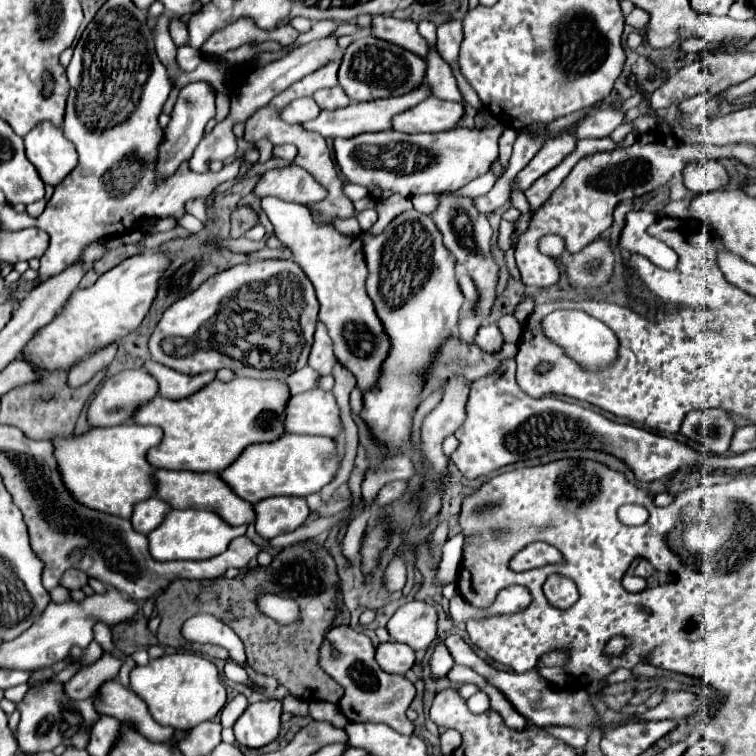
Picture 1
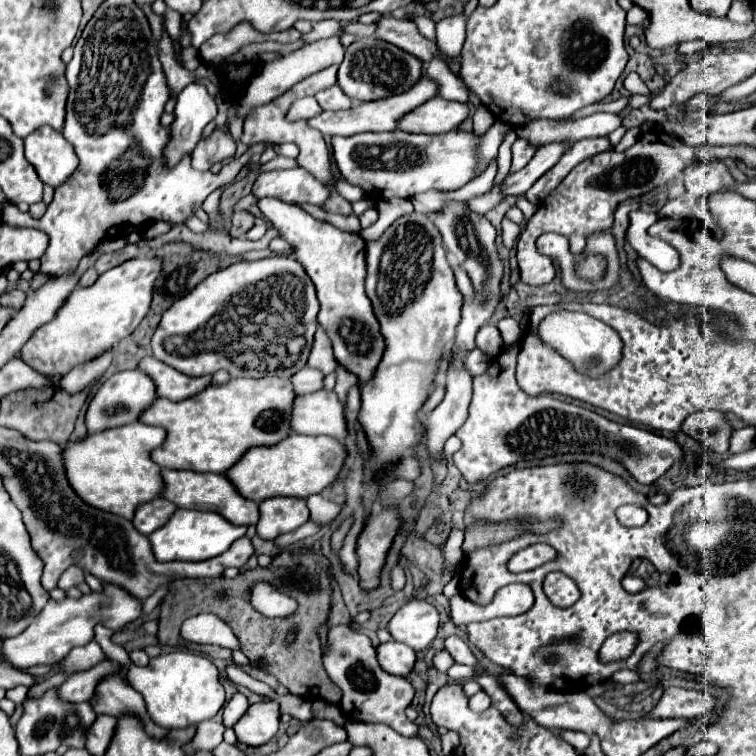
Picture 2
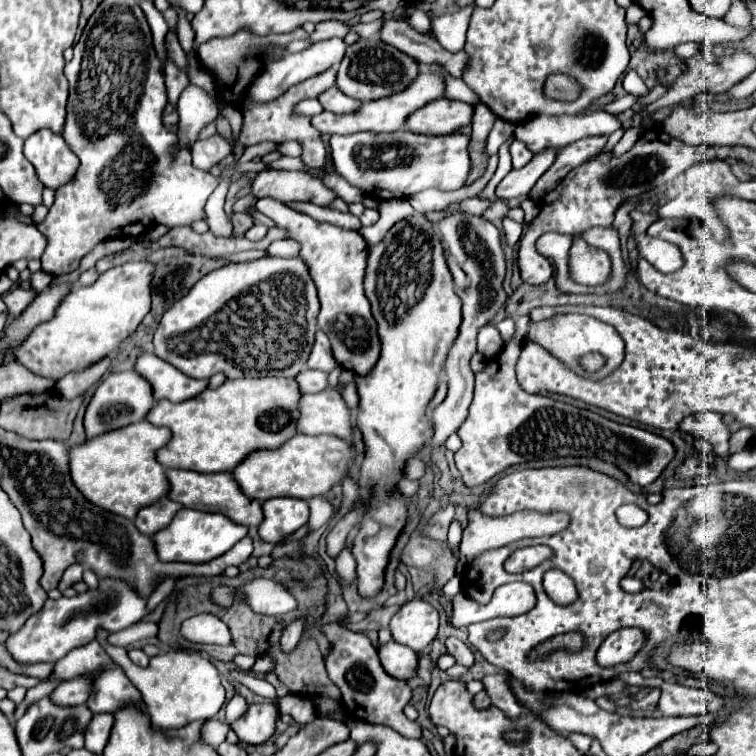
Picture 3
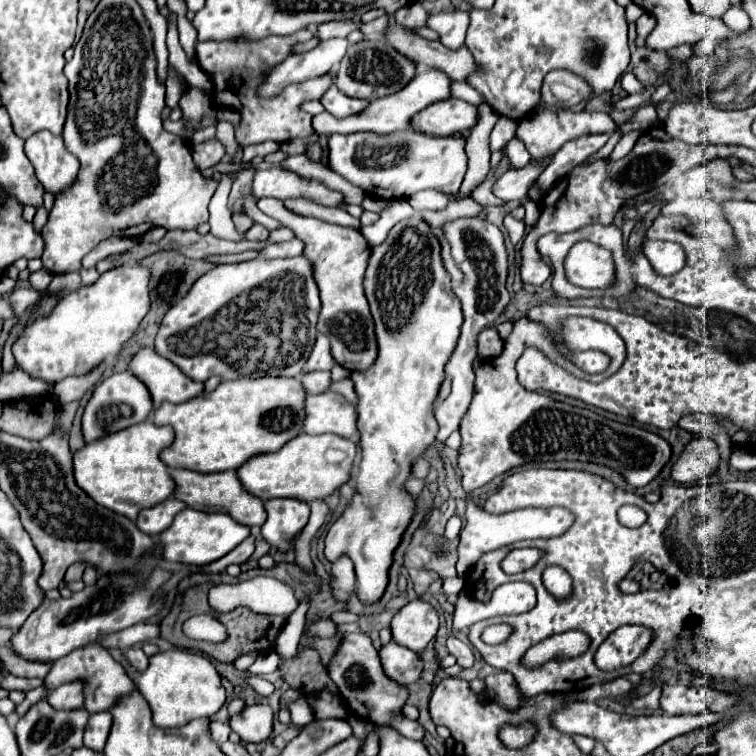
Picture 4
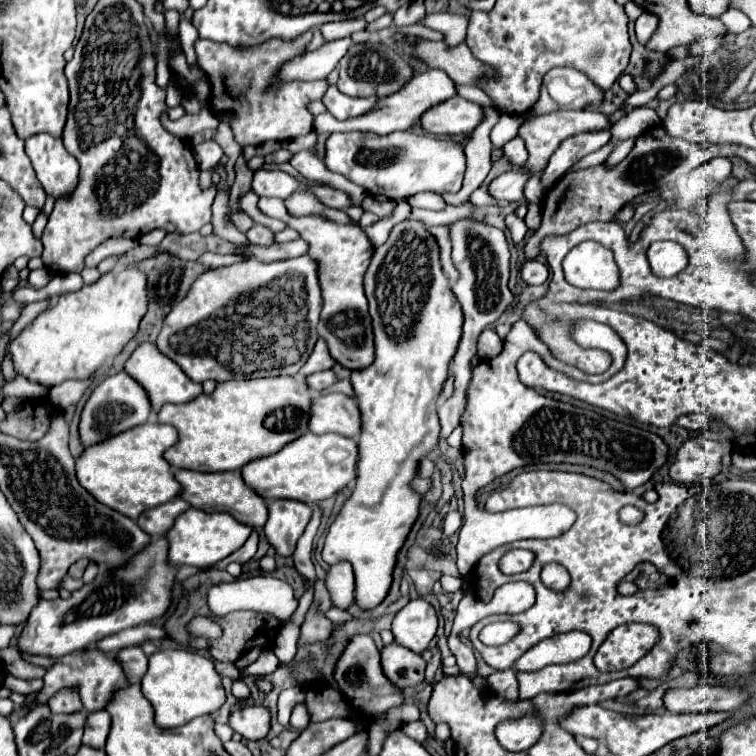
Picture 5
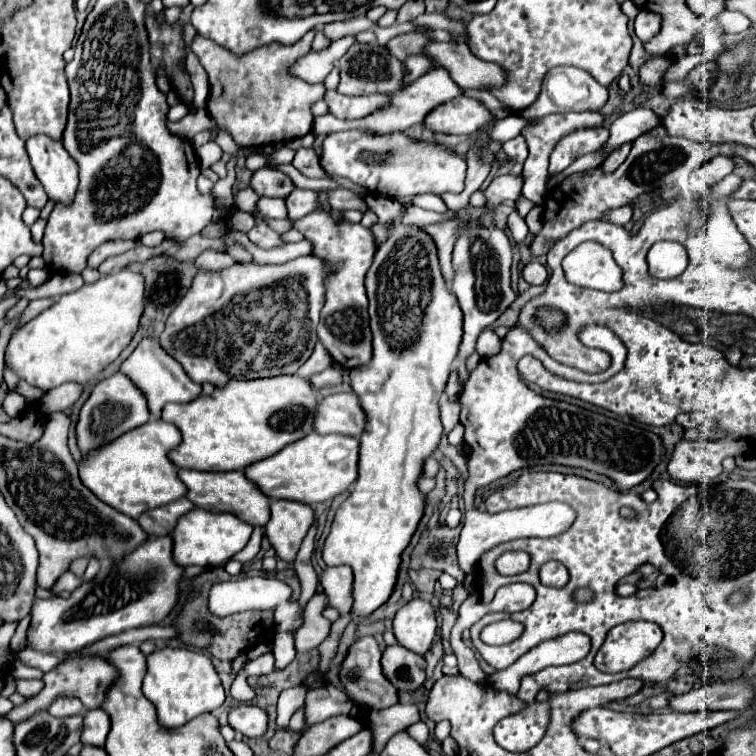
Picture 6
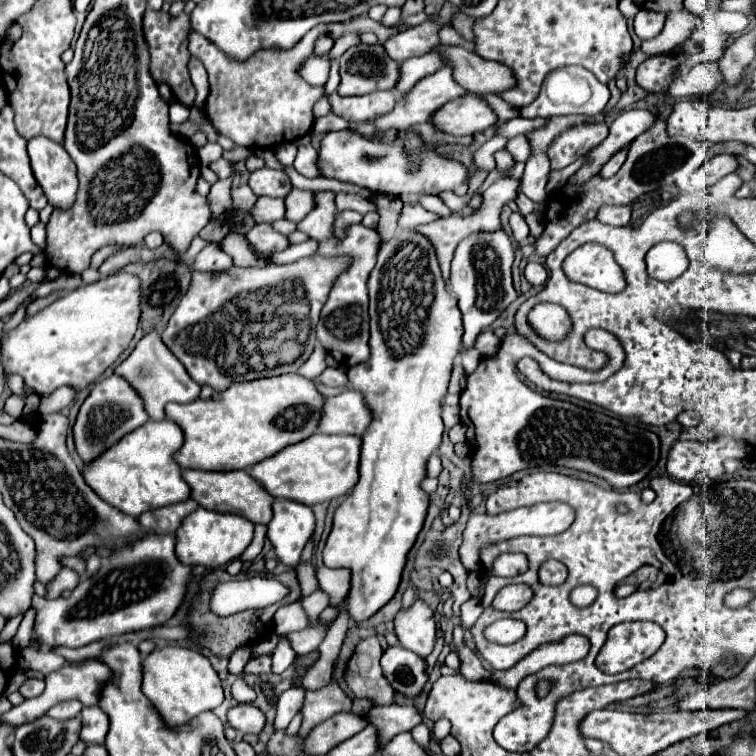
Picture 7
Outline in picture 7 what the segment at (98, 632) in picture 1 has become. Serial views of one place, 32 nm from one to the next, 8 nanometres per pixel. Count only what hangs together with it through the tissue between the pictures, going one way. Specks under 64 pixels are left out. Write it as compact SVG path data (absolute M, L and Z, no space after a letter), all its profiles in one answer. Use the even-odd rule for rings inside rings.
M166 646L160 650L156 648L156 652L150 652L144 658L142 692L156 706L160 718L168 726L182 726L200 712L218 708L224 700L222 682L216 670L212 668L210 660L196 650L180 646Z

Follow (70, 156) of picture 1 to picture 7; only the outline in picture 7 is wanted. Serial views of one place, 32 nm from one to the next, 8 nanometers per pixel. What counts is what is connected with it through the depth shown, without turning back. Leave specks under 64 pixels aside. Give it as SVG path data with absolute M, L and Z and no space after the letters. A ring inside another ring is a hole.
M36 136L28 140L32 172L54 208L70 208L78 190L76 164L62 144Z

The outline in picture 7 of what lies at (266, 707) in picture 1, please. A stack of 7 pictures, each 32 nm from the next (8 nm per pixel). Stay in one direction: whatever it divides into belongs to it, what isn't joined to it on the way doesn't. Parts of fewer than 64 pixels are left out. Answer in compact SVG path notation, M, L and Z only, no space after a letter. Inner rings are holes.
M238 704L228 710L228 724L242 734L260 734L266 726L266 716L252 704Z

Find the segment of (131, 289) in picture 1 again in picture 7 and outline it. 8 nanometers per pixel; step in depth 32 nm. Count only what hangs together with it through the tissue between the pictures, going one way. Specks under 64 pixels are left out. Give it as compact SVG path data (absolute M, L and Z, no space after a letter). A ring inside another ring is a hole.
M114 272L98 282L60 296L32 318L24 318L8 332L2 346L4 372L20 374L40 396L70 384L76 390L98 380L102 372L128 348L140 320L140 278Z

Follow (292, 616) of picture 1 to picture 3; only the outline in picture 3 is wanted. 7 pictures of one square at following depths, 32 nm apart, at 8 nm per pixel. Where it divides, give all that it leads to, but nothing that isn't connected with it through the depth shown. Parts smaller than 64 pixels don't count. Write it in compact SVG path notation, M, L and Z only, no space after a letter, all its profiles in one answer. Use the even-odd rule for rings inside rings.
M256 578L242 588L242 598L250 604L250 608L258 614L266 616L282 616L296 610L296 600L288 590L266 578Z

